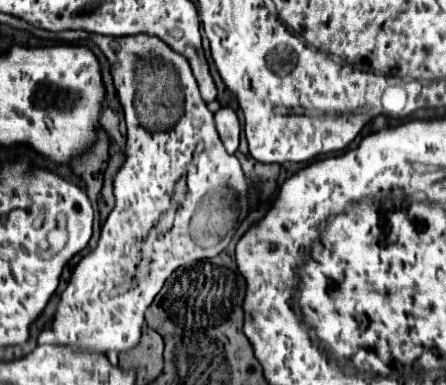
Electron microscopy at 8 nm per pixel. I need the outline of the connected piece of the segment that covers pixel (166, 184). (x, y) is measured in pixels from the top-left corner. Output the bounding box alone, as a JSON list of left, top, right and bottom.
[47,33,247,355]

